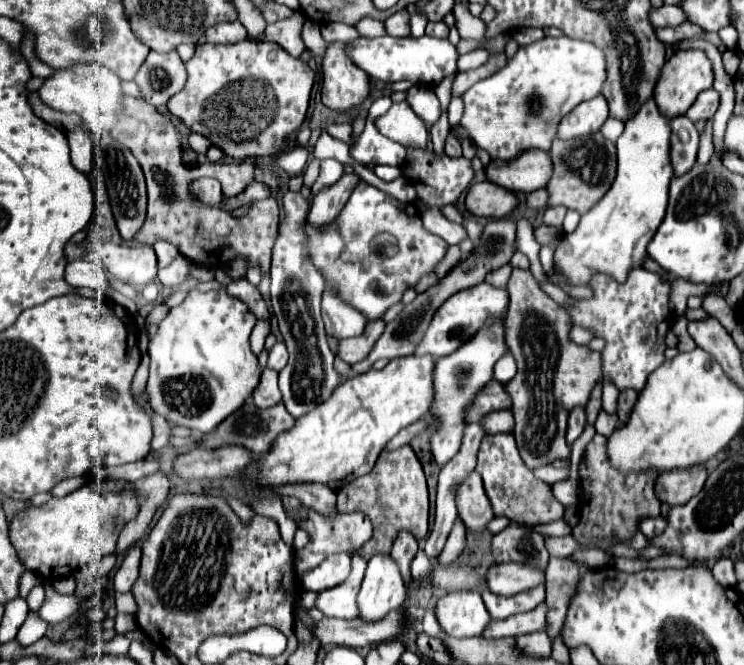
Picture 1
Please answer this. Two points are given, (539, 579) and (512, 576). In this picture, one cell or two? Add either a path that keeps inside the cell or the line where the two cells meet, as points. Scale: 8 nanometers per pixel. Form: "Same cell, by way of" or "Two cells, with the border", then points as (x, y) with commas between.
Same cell, by way of (525, 576)

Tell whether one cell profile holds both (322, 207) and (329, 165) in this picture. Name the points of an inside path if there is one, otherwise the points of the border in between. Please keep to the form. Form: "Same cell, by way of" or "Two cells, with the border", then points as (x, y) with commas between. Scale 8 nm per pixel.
Two cells, with the border (312, 196), (315, 196), (318, 192), (321, 192), (324, 188), (330, 187), (331, 185), (338, 183), (339, 179), (341, 179), (341, 177), (344, 174)

